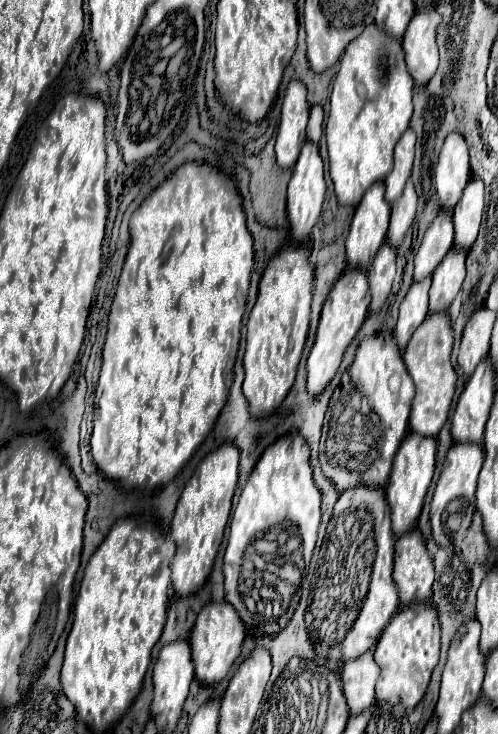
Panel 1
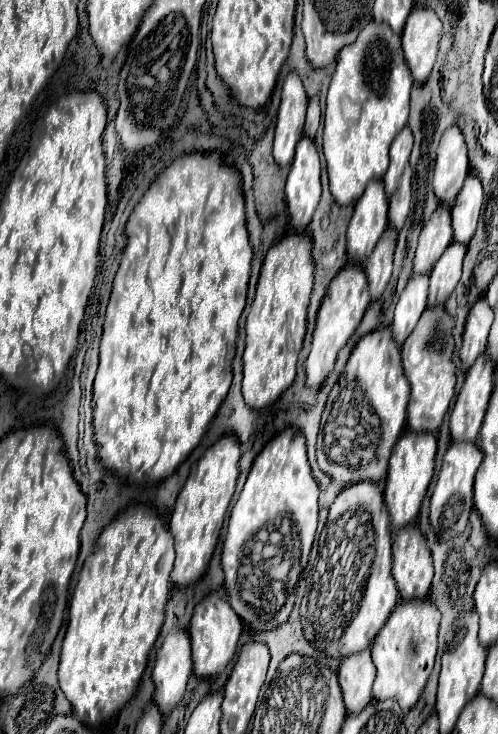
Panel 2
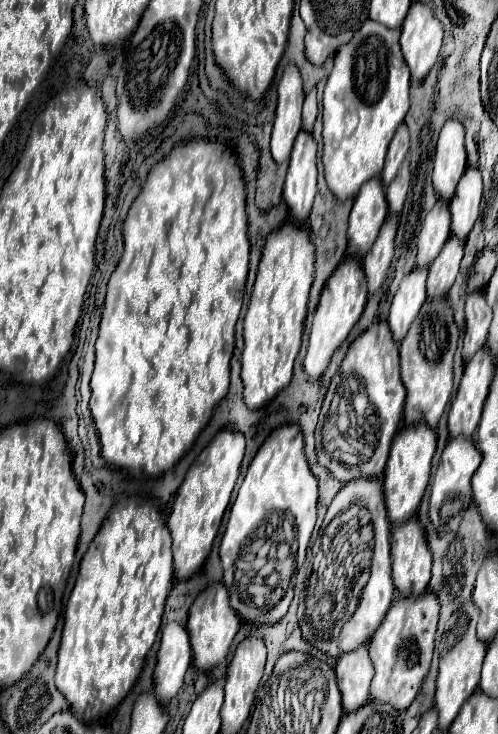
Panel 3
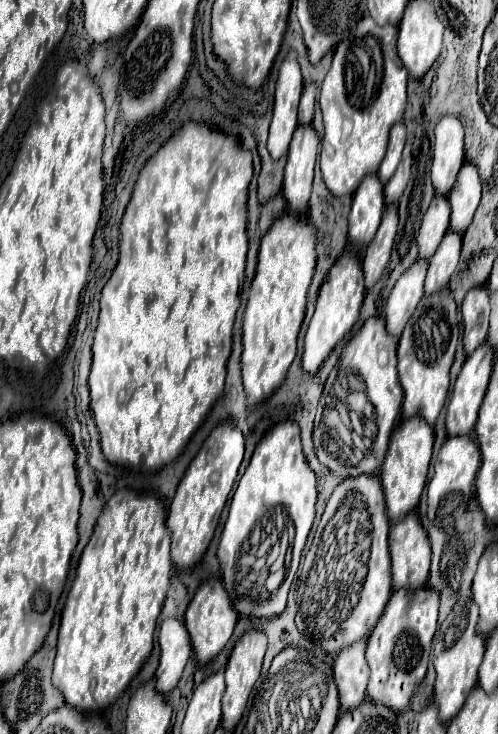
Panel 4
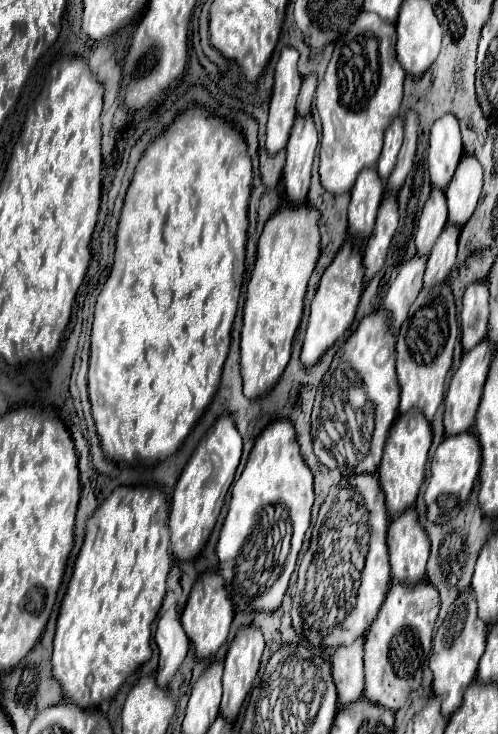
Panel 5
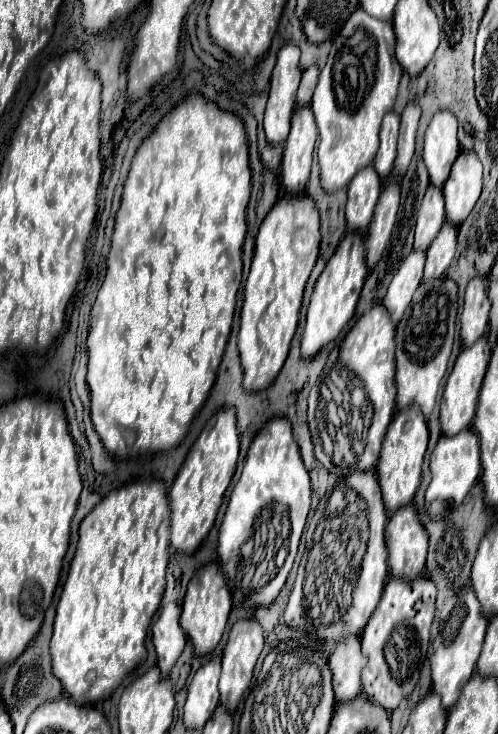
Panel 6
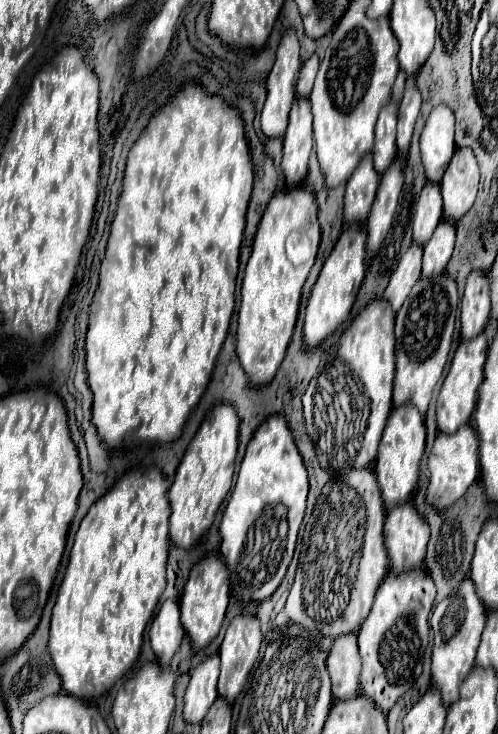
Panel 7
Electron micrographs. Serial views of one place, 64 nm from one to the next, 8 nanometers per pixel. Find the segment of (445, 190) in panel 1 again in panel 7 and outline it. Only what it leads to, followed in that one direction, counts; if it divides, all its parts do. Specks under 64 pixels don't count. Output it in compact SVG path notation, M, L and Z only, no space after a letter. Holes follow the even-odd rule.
M444 104L430 112L420 136L420 152L426 178L438 184L454 154L454 116Z

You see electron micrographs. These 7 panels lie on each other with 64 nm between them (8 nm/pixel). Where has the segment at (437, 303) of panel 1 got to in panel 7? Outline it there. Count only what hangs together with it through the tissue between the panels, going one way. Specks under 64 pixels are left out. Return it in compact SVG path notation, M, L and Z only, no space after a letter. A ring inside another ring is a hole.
M440 220L436 232L428 240L428 244L424 244L422 274L424 276L442 274L450 260L452 248L454 248L454 224L448 220Z

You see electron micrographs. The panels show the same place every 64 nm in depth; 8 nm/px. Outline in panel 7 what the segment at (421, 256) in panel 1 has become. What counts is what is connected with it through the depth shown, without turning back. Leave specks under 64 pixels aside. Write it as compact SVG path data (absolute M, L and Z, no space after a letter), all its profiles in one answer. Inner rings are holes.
M426 182L426 186L420 192L420 198L416 202L416 214L414 214L414 242L426 244L438 226L442 218L442 196L440 186Z

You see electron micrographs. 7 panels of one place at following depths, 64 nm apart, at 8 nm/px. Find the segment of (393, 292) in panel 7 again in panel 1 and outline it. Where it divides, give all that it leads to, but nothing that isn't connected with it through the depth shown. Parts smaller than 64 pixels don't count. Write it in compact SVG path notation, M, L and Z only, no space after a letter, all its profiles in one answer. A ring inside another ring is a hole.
M424 278L420 282L412 282L408 294L400 302L394 338L402 350L406 348L412 332L420 326L420 322L428 314L428 290L430 290L430 278Z

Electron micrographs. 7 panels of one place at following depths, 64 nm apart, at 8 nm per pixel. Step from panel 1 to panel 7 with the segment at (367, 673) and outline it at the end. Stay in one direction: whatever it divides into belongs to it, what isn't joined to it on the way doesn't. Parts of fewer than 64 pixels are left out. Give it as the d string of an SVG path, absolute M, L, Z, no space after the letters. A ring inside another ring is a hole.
M356 632L338 636L334 640L326 666L332 678L332 694L336 700L352 698L358 694L360 656L356 646Z

